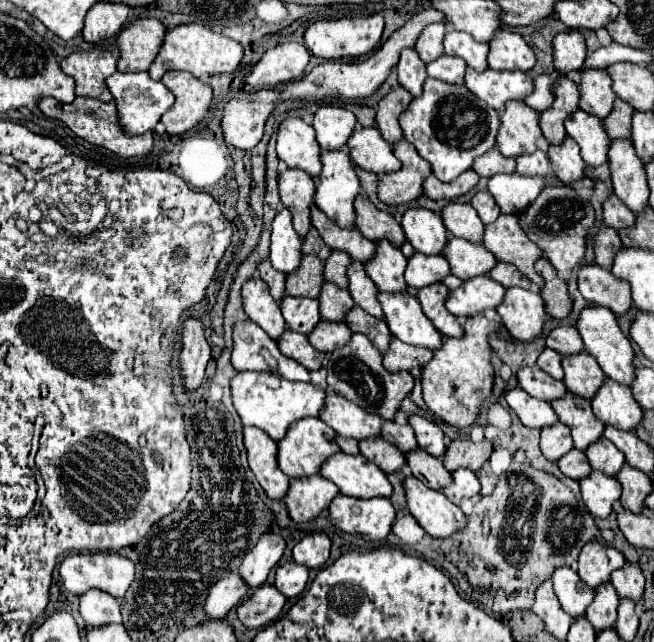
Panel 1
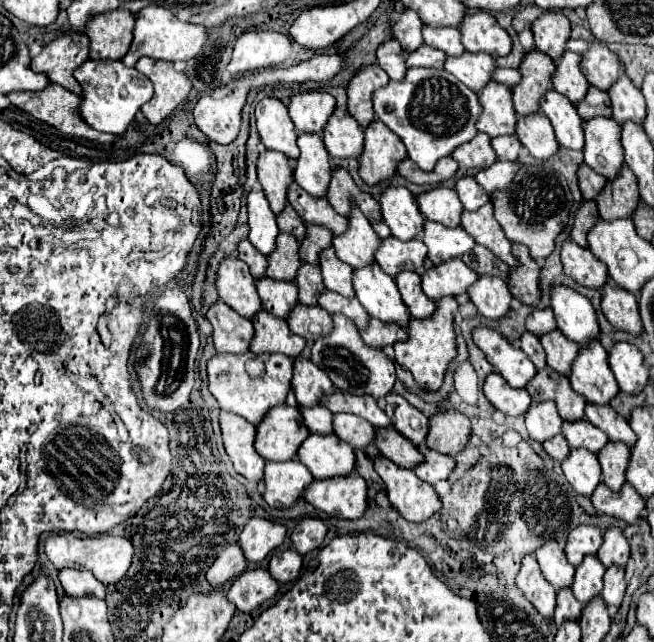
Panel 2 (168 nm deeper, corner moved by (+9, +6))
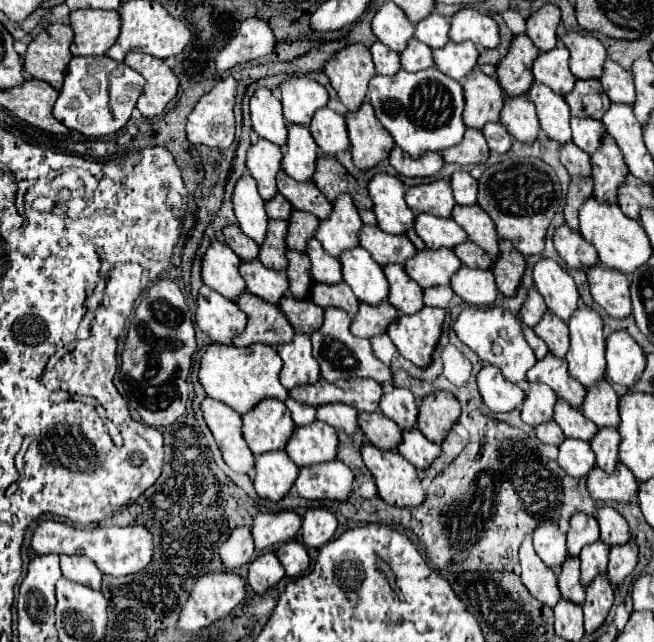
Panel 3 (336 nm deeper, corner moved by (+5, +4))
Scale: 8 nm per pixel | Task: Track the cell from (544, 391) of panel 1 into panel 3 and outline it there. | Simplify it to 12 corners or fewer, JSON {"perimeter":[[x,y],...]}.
{"perimeter":[[466,307],[454,331],[512,383],[536,357],[514,313]]}

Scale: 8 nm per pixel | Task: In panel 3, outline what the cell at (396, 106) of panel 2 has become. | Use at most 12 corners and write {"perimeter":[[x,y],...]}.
{"perimeter":[[436,67],[376,75],[378,121],[414,159],[464,139],[464,89]]}

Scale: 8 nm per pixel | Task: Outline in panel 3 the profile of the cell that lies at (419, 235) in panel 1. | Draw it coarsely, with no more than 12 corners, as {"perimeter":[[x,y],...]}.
{"perimeter":[[378,173],[368,183],[378,227],[404,235],[416,213],[400,179]]}

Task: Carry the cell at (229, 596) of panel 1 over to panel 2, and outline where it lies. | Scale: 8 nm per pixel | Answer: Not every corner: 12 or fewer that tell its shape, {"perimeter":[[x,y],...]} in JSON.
{"perimeter":[[230,543],[208,571],[208,581],[222,587],[248,569],[238,543]]}

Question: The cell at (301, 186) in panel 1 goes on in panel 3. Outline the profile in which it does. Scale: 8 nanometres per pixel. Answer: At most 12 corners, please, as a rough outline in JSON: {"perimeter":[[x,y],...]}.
{"perimeter":[[260,139],[248,149],[246,167],[258,193],[270,201],[282,151]]}

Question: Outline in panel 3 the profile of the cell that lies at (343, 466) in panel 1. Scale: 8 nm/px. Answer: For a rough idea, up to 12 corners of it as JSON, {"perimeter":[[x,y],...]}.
{"perimeter":[[296,427],[286,453],[298,467],[338,459],[338,433]]}

